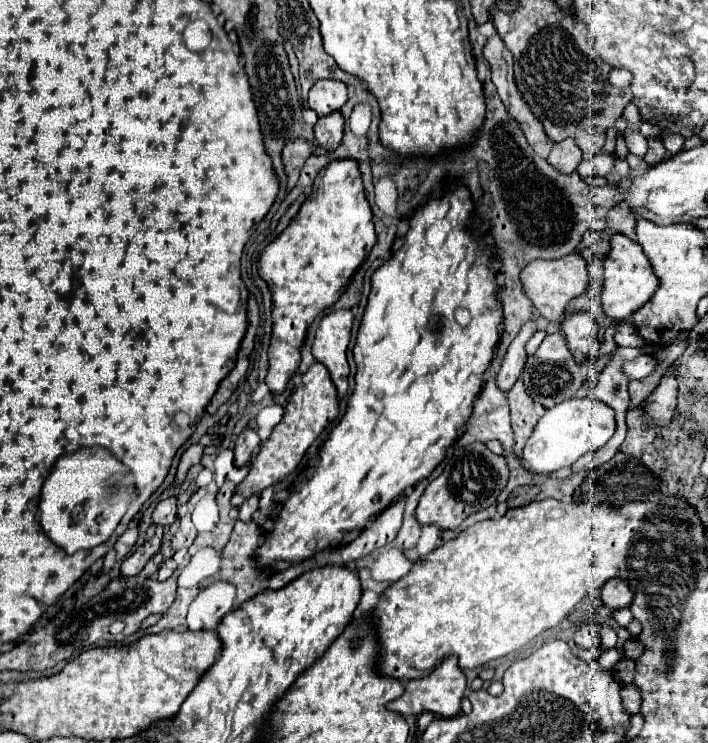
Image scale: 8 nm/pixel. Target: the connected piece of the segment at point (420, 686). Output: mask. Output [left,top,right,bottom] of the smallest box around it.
[388,657,466,717]

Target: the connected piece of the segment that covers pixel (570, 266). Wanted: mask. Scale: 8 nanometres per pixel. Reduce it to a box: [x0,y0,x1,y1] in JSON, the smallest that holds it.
[520,253,590,321]

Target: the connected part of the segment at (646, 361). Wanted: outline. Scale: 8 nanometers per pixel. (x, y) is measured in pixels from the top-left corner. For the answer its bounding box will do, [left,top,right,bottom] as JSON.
[622,355,656,379]

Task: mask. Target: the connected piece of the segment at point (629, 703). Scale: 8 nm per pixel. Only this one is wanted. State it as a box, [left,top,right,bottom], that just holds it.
[622,685,640,715]

